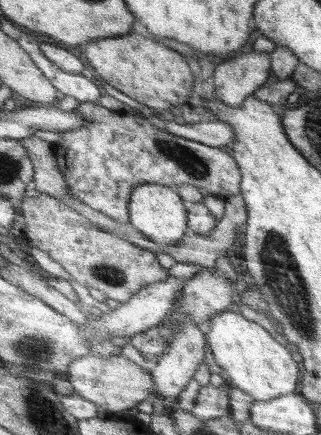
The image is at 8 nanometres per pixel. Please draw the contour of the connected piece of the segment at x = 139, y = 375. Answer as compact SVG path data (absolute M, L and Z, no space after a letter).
M90 353L74 361L68 372L68 383L72 384L74 393L102 406L108 414L129 411L144 400L153 401L156 398L153 382L151 371L142 369L122 355L102 358Z

